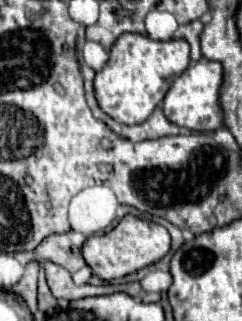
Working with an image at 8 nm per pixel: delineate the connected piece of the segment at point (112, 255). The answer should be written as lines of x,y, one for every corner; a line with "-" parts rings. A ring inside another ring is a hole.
127,214
111,232
87,238
87,242
83,244
83,256
95,276
99,276
101,280
115,280
159,262
169,252
169,248
171,236
161,224

